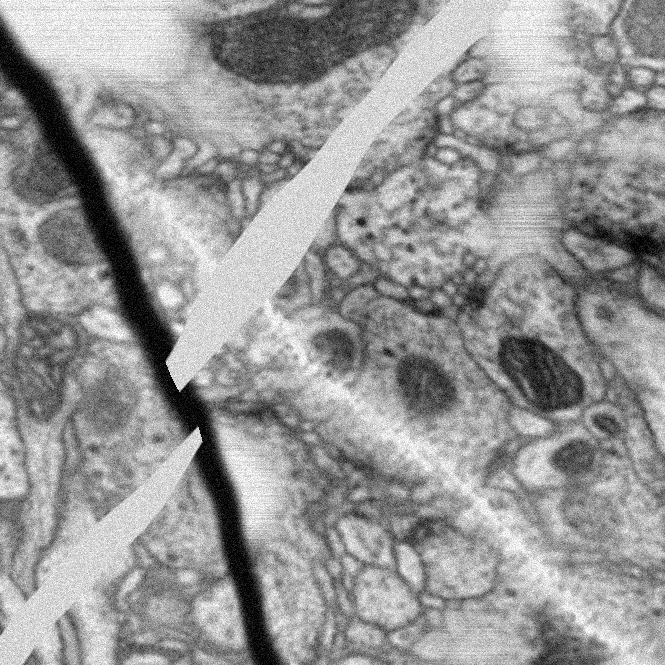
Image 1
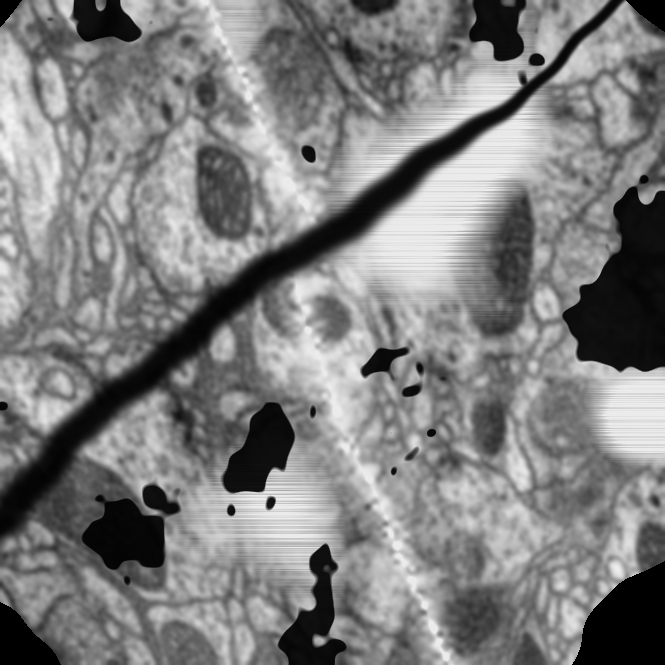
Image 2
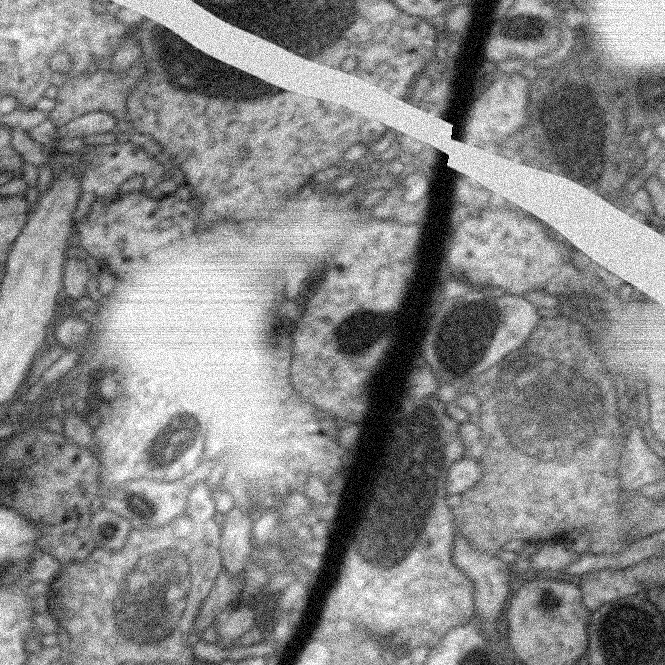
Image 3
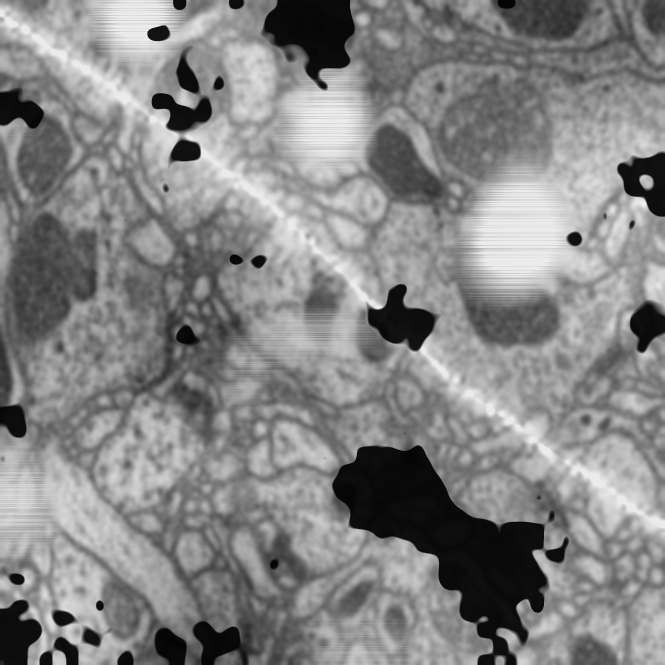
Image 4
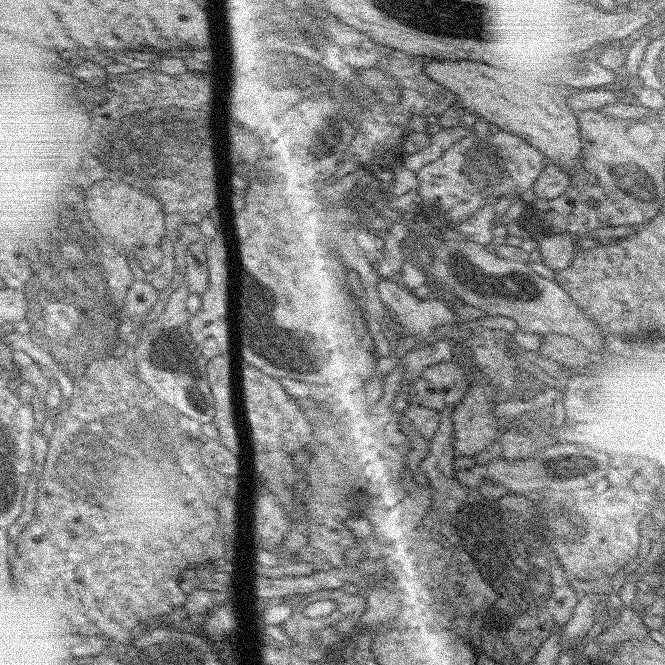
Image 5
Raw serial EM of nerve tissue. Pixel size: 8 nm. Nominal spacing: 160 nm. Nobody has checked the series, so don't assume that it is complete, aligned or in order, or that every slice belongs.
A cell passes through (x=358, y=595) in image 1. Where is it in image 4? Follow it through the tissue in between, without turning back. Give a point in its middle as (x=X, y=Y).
(x=621, y=479)

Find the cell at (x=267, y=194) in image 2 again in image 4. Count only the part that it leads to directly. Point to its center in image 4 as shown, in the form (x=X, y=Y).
(x=294, y=443)

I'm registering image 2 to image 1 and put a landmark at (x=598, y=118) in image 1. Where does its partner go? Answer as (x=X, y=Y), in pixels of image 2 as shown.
(x=2, y=333)

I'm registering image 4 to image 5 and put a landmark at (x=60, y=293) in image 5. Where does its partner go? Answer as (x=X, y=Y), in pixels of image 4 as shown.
(x=360, y=38)

